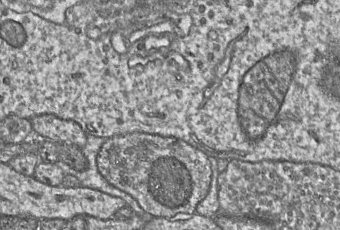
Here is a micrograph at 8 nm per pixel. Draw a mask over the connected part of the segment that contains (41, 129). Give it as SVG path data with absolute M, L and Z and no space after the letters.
M41 114L30 119L33 136L56 143L70 143L78 148L85 146L87 134L73 120L59 118L53 114Z

